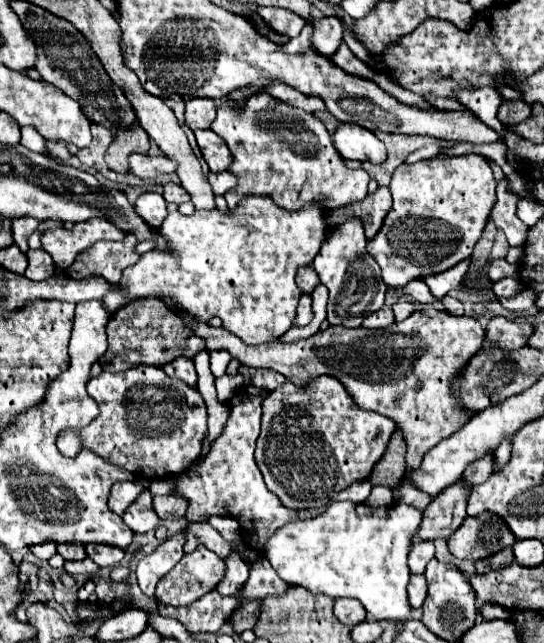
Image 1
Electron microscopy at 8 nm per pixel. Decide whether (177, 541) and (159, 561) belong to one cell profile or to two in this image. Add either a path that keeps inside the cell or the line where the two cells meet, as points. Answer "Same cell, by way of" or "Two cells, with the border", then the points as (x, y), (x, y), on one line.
Same cell, by way of (164, 549)

